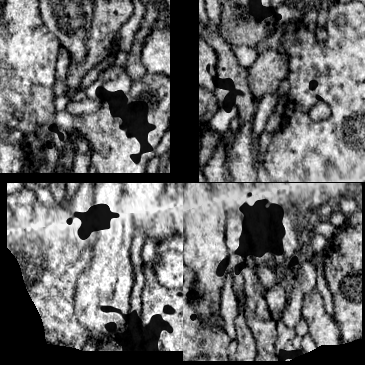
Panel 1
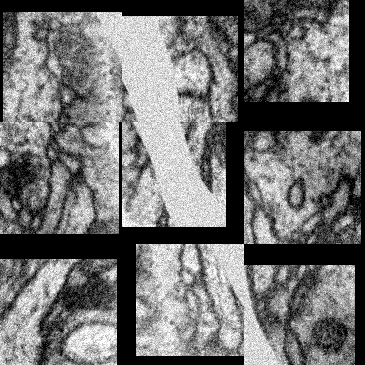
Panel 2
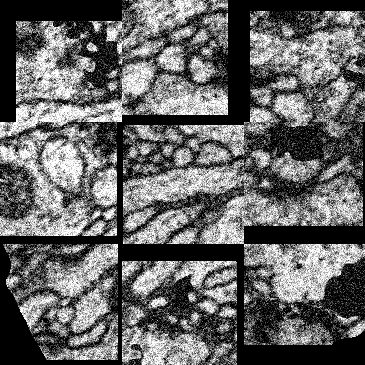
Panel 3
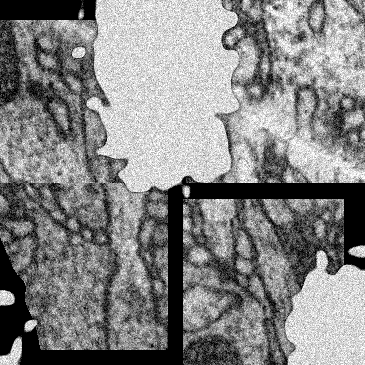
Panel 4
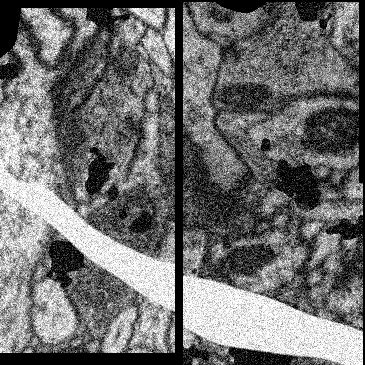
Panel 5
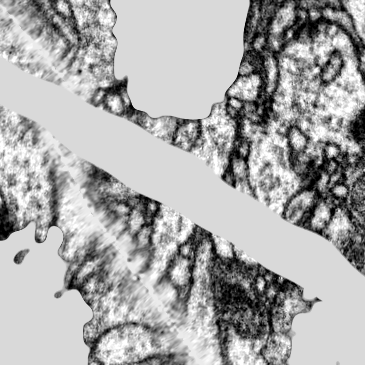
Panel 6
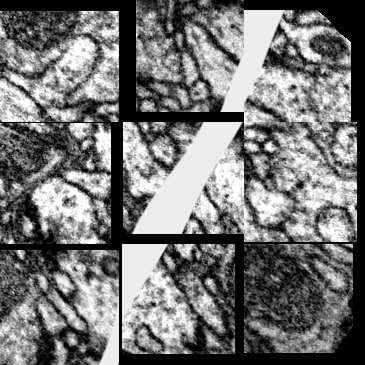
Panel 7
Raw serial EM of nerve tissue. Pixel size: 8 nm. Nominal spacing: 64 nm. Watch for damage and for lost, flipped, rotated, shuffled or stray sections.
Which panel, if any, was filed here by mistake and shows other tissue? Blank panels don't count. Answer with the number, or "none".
5

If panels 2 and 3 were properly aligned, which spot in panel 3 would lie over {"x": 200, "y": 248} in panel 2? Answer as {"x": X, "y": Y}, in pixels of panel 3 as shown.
{"x": 148, "y": 226}

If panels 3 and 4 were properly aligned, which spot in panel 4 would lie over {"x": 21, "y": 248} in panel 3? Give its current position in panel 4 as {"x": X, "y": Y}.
{"x": 266, "y": 364}

